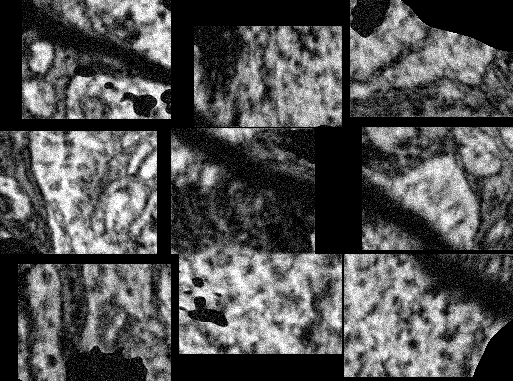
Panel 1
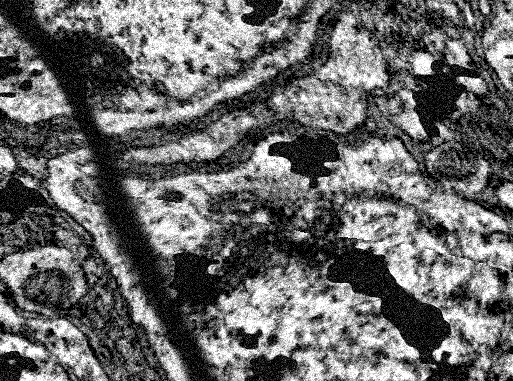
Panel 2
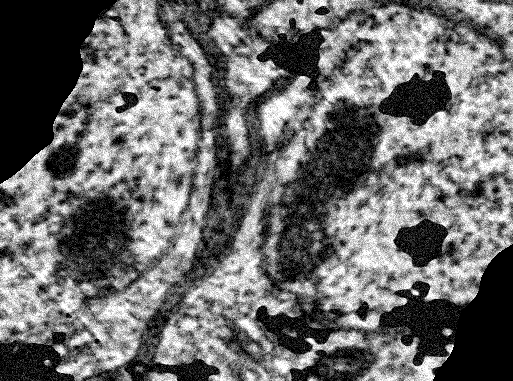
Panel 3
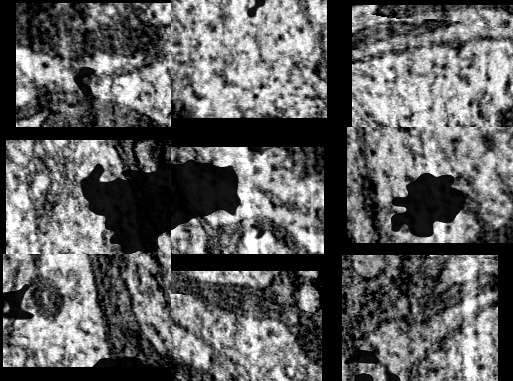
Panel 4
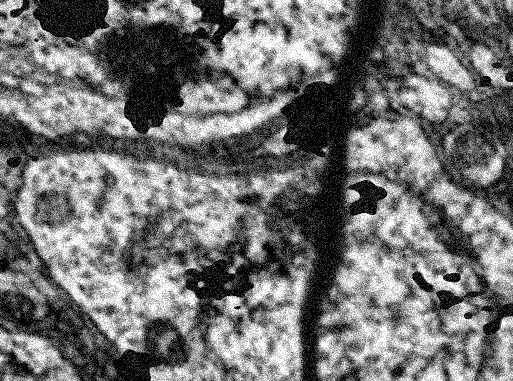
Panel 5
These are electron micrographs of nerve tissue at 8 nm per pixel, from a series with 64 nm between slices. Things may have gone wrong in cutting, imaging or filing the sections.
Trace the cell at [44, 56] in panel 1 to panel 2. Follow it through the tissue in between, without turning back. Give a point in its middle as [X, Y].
[1, 159]

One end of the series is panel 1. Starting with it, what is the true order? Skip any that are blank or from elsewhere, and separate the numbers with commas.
1, 4, 3, 5, 2

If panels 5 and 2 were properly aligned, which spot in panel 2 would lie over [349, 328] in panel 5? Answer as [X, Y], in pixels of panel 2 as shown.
[364, 340]

